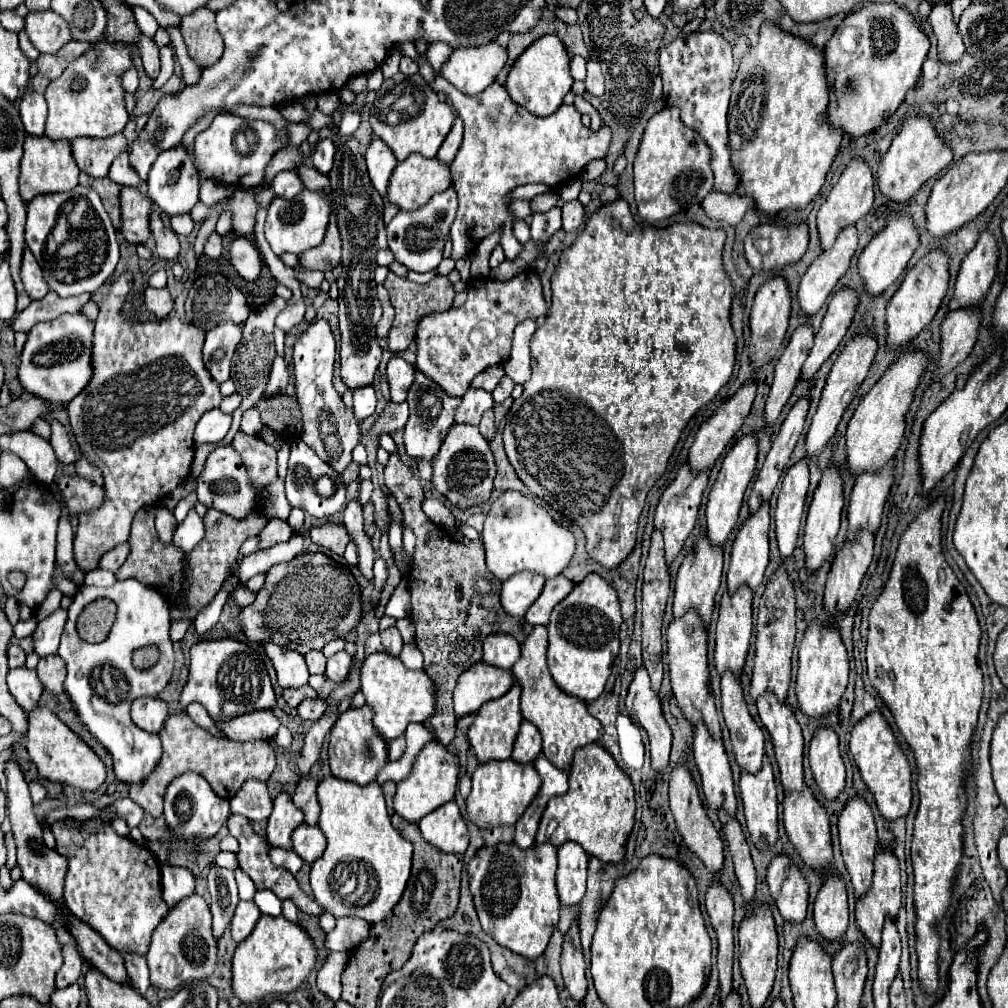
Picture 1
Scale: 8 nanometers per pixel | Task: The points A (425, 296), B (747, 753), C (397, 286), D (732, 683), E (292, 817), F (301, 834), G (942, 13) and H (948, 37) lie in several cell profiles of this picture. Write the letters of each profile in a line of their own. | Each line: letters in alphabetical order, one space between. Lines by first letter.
A C
B D
E
F
G H

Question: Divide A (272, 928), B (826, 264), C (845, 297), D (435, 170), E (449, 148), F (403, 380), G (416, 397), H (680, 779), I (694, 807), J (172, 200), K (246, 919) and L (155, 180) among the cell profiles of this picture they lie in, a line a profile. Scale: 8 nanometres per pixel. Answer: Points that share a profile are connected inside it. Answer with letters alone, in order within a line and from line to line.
A
B
C
D
E
F
G
H I
J L
K

